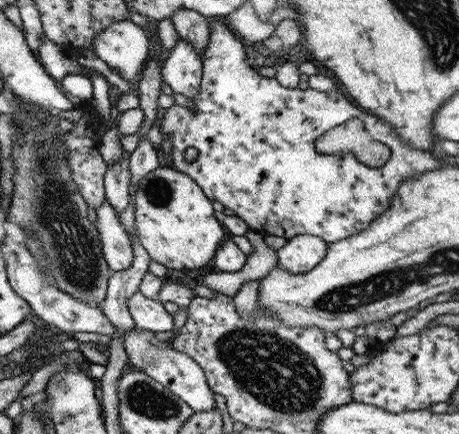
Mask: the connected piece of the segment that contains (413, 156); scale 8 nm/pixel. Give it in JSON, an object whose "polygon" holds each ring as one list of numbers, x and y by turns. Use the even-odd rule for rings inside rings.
{"polygon":[[221,17,207,18,209,34,208,41,205,45,203,54,201,55,201,82,199,83,198,93,196,97,192,97,192,105,194,105,194,114,190,109,186,107,179,107,178,105,172,105,168,109,164,109,159,113,159,123,160,123,160,133,162,137,169,137,170,144,170,161,172,162,171,167,178,171,179,173,184,173,184,175,190,177,194,183,203,191,203,194,210,201,218,201,224,208,230,209,233,215,239,217,246,225,249,230,252,230,262,237,274,236,281,240,281,242,288,240,300,233,308,233,310,236,315,236,327,245,346,239,350,236,356,235,359,231,367,228,369,221,372,221,375,217,378,217,387,207,391,198,391,195,396,191,397,185,400,182,406,181,406,179,414,179,422,173,428,173,428,171,434,171,434,169,440,168,439,161,436,161,432,156,427,153,412,147,408,147,406,143,402,143,398,139,398,135,386,125,386,122,374,115,368,115,368,112,357,108,354,104,350,103,344,95,338,91,316,91,315,89,306,88,301,90,299,87,288,88,281,86,274,78,262,77,253,68,244,54,244,49,242,48,241,39,222,21],[350,120,358,120,362,122,362,127,364,131,367,131,368,135,378,141,378,143,384,145,389,149,389,158,386,163,378,168,368,167,358,160,351,153,334,153,333,155,323,153,318,153,316,148,314,148,314,143,322,133,326,133,328,129,336,127,336,125,342,125,342,123],[192,147,196,149,197,156,192,162,186,162,184,160,183,153]]}

